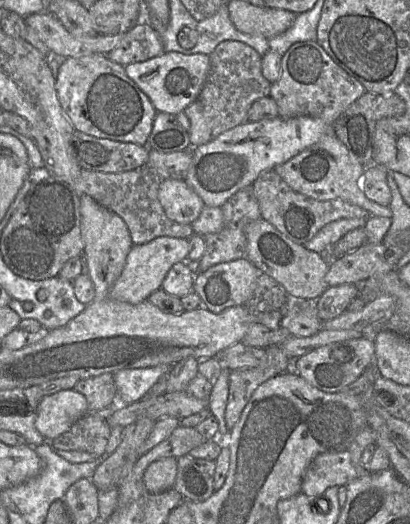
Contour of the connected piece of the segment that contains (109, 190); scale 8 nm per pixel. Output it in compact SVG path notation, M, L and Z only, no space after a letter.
M148 168L120 173L102 173L81 169L82 192L90 195L100 205L124 220L134 245L145 244L162 236L189 239L195 234L191 224L179 224L166 216L158 199L161 180Z

